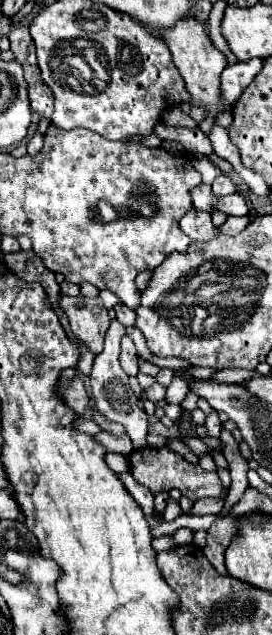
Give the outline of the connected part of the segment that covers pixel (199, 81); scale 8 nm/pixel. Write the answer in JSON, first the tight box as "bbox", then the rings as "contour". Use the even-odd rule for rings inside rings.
{"bbox":[159,18,229,134],"contour":[[[183,18],[175,26],[171,26],[169,30],[161,30],[161,32],[163,34],[159,34],[159,36],[167,44],[167,48],[171,50],[173,62],[179,68],[179,72],[187,84],[189,94],[193,94],[195,102],[203,102],[203,106],[207,106],[209,114],[207,114],[205,122],[201,122],[199,126],[205,134],[209,134],[213,128],[215,112],[229,108],[229,106],[223,106],[223,102],[219,102],[219,74],[227,66],[225,54],[211,42],[211,38],[205,32],[205,24],[197,22],[197,18]]]}

